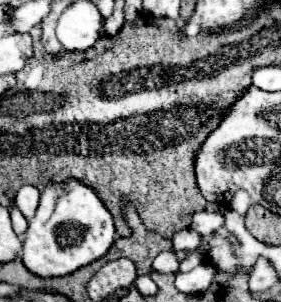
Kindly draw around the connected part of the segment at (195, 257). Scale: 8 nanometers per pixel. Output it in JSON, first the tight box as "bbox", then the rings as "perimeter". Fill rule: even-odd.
{"bbox":[179,250,203,272],"perimeter":[[[199,250],[187,252],[185,260],[183,260],[181,266],[179,266],[179,272],[189,272],[189,270],[193,270],[197,264],[201,264],[201,262],[203,262],[203,258],[201,258],[201,252],[199,252]]]}

